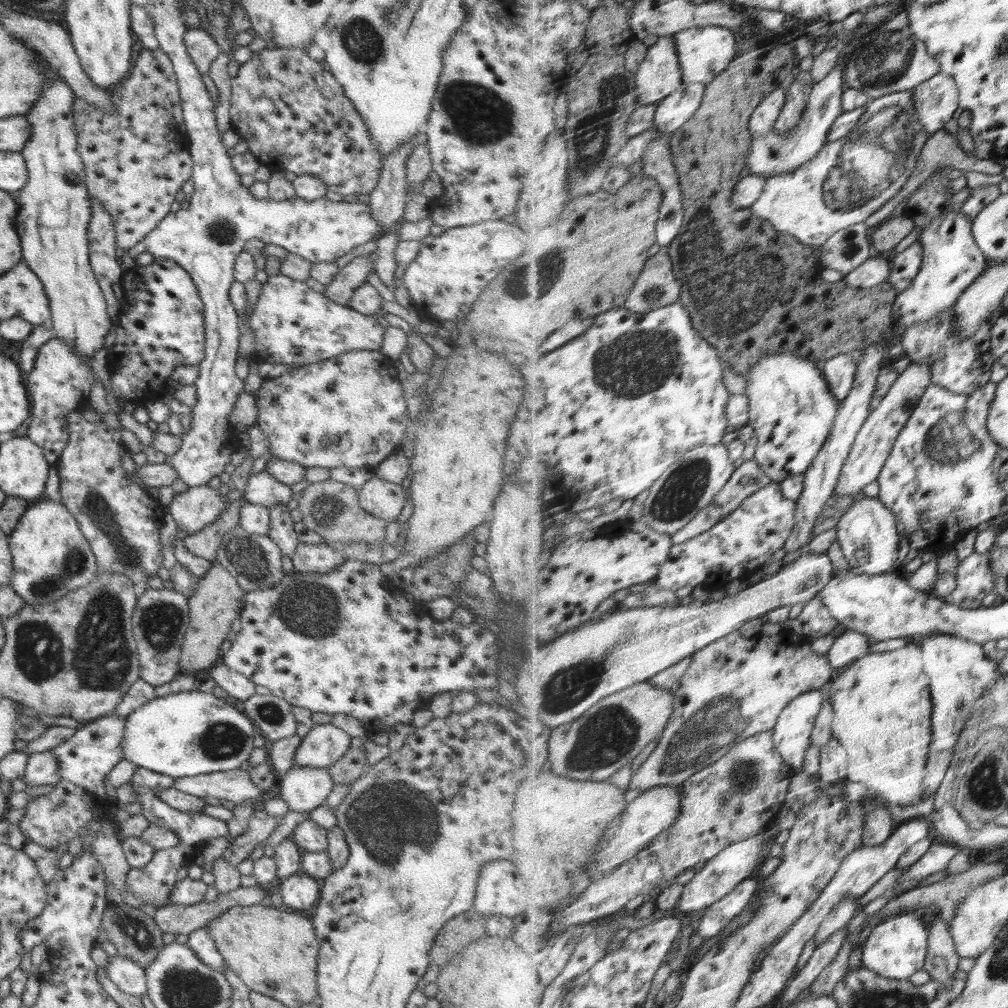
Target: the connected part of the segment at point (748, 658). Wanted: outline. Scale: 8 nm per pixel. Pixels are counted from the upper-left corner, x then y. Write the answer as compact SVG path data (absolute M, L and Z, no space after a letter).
M737 631L698 652L693 657L692 668L682 677L681 687L674 692L674 714L670 717L663 738L642 767L633 774L628 789L680 786L697 772L726 756L737 743L776 729L780 715L795 698L813 690L827 688L836 678L837 671L834 665L830 665L830 652L815 654L811 641L812 638L804 634L781 632L775 636L763 636L759 633L747 638Z

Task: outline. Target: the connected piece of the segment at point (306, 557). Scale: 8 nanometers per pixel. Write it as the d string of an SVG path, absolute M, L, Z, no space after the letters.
M298 543L291 560L301 573L329 573L344 562L345 558L328 545Z

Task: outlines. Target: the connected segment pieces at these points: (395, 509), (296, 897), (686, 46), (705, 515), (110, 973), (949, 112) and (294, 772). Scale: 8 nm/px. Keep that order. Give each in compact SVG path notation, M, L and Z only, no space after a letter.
M373 477L359 491L359 505L372 516L386 522L397 521L407 498L402 485Z
M300 871L285 878L280 884L283 907L293 912L301 912L312 908L312 904L320 899L322 888L316 879Z
M718 25L694 27L679 32L675 37L686 84L710 84L714 78L718 78L718 74L722 74L736 60L738 54L738 40L731 28Z
M755 458L742 463L717 499L694 515L694 520L673 535L674 544L684 544L704 532L711 531L721 520L738 510L747 498L774 482Z
M120 955L108 957L105 970L107 977L120 990L136 998L140 998L142 994L147 992L145 969L128 957Z
M940 72L914 89L914 104L919 119L917 127L928 134L944 131L961 106L961 88L957 80Z
M295 766L278 777L275 793L286 801L290 811L310 813L325 804L334 785L325 768Z

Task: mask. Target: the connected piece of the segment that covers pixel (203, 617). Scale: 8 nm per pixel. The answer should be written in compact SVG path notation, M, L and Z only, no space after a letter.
M217 559L212 560L208 572L198 580L196 591L188 598L191 626L184 636L180 673L205 673L217 663L221 656L221 646L232 628L232 622L240 617L244 606L245 592L240 589L234 577Z

